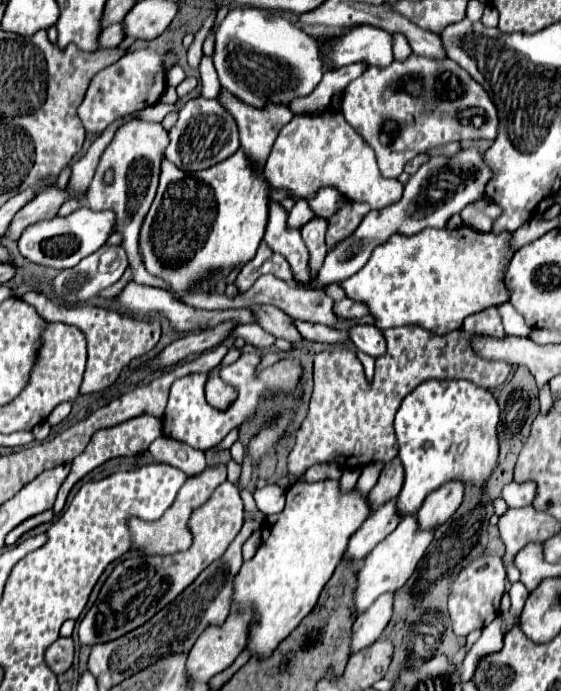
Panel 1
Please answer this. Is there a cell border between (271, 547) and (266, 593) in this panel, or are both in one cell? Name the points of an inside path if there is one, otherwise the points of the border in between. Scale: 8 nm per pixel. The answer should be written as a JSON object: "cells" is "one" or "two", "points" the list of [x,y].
{"cells":"one","points":[[276,561]]}

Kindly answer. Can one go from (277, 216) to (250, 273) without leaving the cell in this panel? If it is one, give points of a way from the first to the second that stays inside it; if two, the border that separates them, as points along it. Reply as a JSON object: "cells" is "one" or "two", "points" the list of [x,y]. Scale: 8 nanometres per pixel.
{"cells":"two","points":[[264,242],[267,243],[267,245],[275,253],[280,253],[289,262],[290,268],[293,272],[292,283]]}

